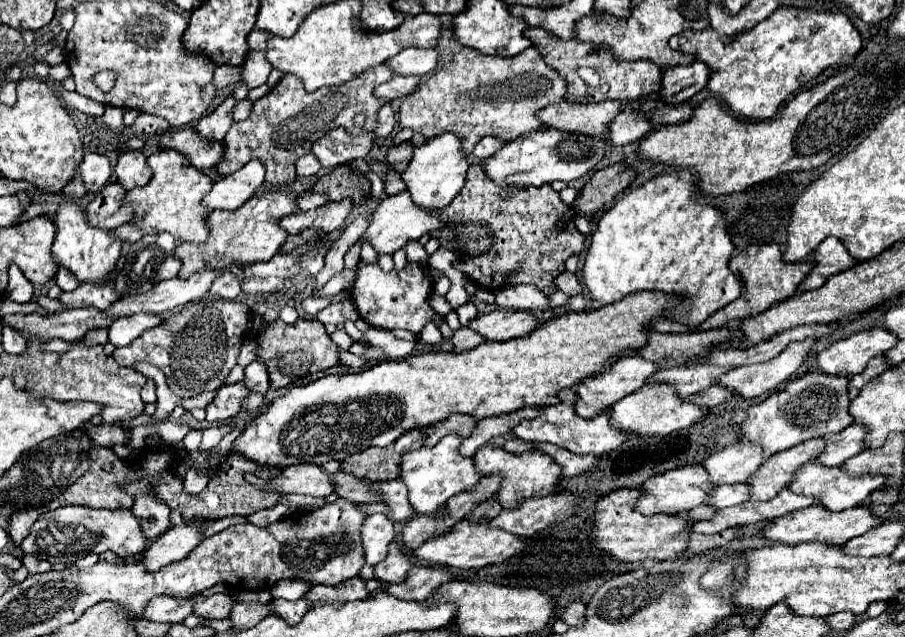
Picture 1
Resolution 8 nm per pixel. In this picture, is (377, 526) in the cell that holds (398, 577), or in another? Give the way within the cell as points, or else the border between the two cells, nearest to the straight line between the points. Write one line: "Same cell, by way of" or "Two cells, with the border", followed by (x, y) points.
Two cells, with the border (374, 565), (377, 565), (379, 562), (382, 562), (386, 558), (386, 555), (389, 555), (389, 546), (394, 542)

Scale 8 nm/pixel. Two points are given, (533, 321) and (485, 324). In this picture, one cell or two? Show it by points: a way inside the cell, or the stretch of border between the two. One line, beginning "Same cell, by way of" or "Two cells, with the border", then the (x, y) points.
Same cell, by way of (497, 328)

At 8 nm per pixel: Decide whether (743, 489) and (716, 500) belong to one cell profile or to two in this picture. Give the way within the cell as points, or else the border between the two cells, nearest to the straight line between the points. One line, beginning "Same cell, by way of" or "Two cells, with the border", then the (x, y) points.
Same cell, by way of (738, 492)

